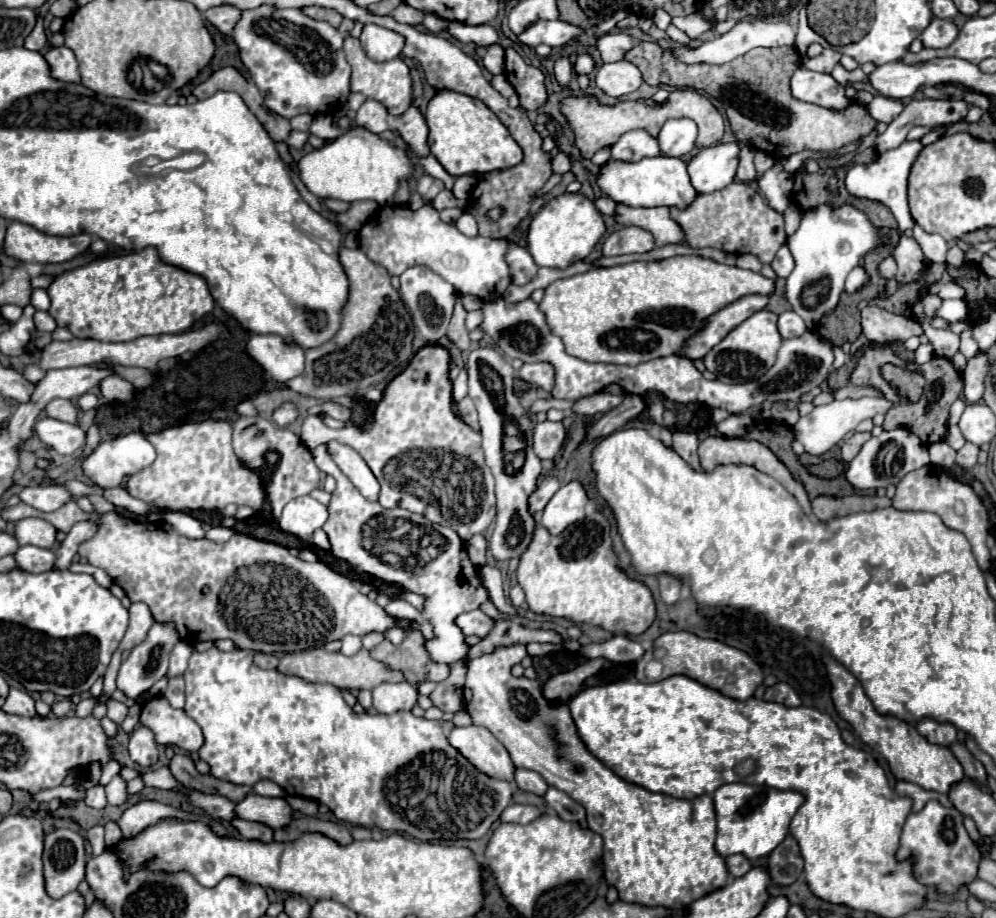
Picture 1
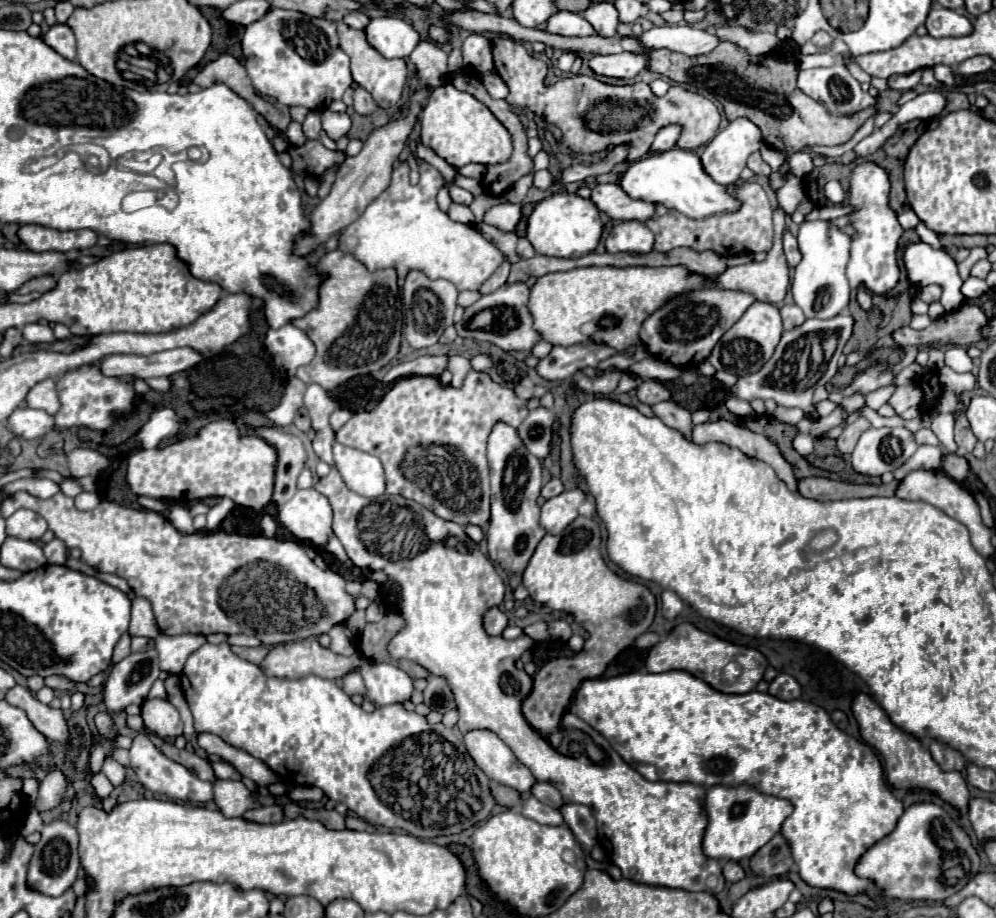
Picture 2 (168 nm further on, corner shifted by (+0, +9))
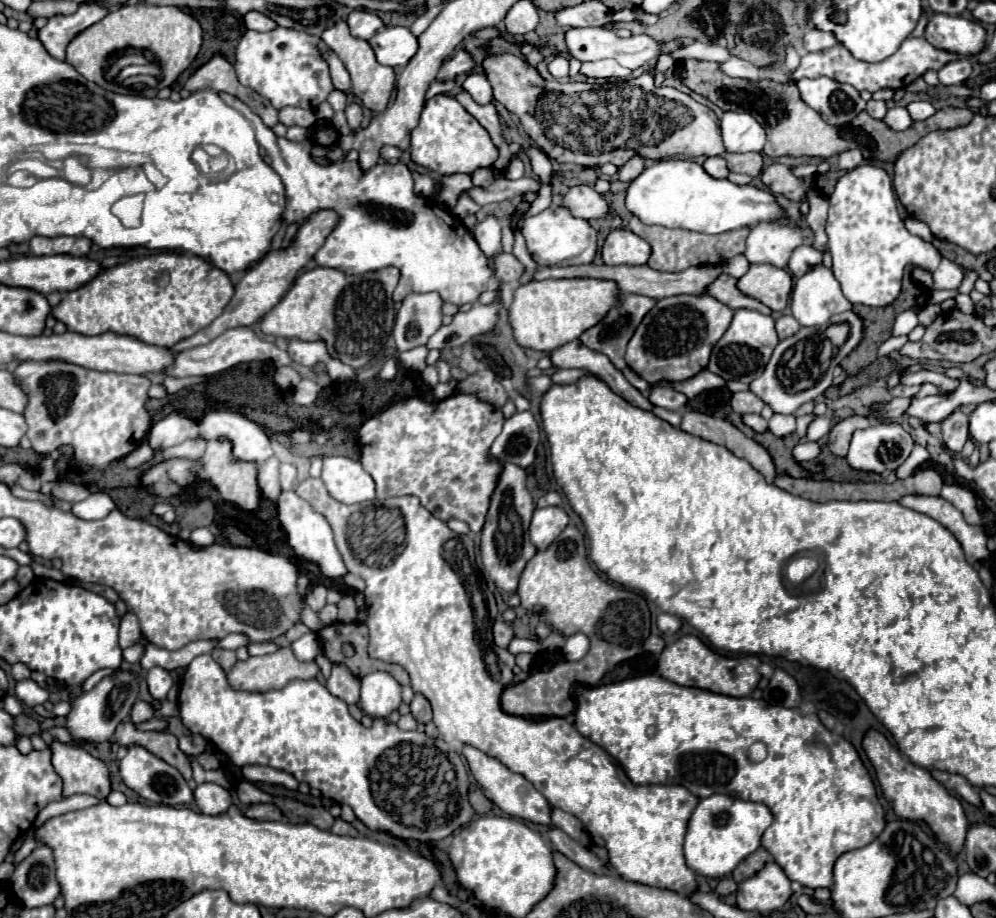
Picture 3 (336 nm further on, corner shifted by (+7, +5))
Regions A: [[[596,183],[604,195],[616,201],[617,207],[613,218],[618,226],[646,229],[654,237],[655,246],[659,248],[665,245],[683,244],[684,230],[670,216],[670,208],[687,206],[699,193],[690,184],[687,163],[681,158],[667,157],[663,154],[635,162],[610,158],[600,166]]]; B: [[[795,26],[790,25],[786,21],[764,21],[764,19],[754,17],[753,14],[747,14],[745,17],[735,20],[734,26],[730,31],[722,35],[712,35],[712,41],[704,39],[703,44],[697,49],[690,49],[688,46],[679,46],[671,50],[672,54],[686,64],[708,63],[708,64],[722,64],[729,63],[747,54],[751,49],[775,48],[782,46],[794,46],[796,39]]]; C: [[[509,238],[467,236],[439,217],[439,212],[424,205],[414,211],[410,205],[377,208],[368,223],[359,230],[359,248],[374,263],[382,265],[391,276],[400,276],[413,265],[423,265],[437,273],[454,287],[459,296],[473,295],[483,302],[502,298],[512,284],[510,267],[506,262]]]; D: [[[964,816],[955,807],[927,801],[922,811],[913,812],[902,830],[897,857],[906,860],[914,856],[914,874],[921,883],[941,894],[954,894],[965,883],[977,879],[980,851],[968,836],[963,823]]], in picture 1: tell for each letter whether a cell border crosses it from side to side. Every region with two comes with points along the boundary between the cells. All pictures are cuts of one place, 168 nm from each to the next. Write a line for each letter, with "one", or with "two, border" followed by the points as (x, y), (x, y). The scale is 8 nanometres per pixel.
A: two, border (617, 204), (622, 202), (635, 207), (665, 205), (669, 208)
B: one
C: one
D: one

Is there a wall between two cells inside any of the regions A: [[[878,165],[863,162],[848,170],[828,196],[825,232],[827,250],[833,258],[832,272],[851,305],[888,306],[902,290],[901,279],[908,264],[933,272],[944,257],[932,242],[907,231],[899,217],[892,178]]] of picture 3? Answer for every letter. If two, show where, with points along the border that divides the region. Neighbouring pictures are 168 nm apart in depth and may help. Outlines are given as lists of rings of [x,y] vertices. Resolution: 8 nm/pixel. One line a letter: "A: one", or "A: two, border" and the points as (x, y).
A: one

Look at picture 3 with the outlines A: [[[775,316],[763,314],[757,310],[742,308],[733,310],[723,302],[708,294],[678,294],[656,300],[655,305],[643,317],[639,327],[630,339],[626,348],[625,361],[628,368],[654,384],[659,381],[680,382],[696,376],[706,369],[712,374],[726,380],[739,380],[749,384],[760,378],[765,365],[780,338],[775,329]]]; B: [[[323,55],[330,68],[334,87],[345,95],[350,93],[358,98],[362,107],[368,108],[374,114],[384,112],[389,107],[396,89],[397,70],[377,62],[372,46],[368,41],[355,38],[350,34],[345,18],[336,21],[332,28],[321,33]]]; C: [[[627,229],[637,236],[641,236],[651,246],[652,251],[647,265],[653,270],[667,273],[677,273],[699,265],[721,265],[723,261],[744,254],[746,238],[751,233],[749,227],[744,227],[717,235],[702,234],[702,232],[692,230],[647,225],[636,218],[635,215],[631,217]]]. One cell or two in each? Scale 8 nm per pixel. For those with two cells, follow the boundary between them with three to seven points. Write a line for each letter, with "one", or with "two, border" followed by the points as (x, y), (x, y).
A: two, border (736, 310), (730, 324), (712, 347), (705, 366), (706, 368)
B: two, border (325, 48), (329, 48), (343, 64), (349, 74), (352, 92)
C: one

